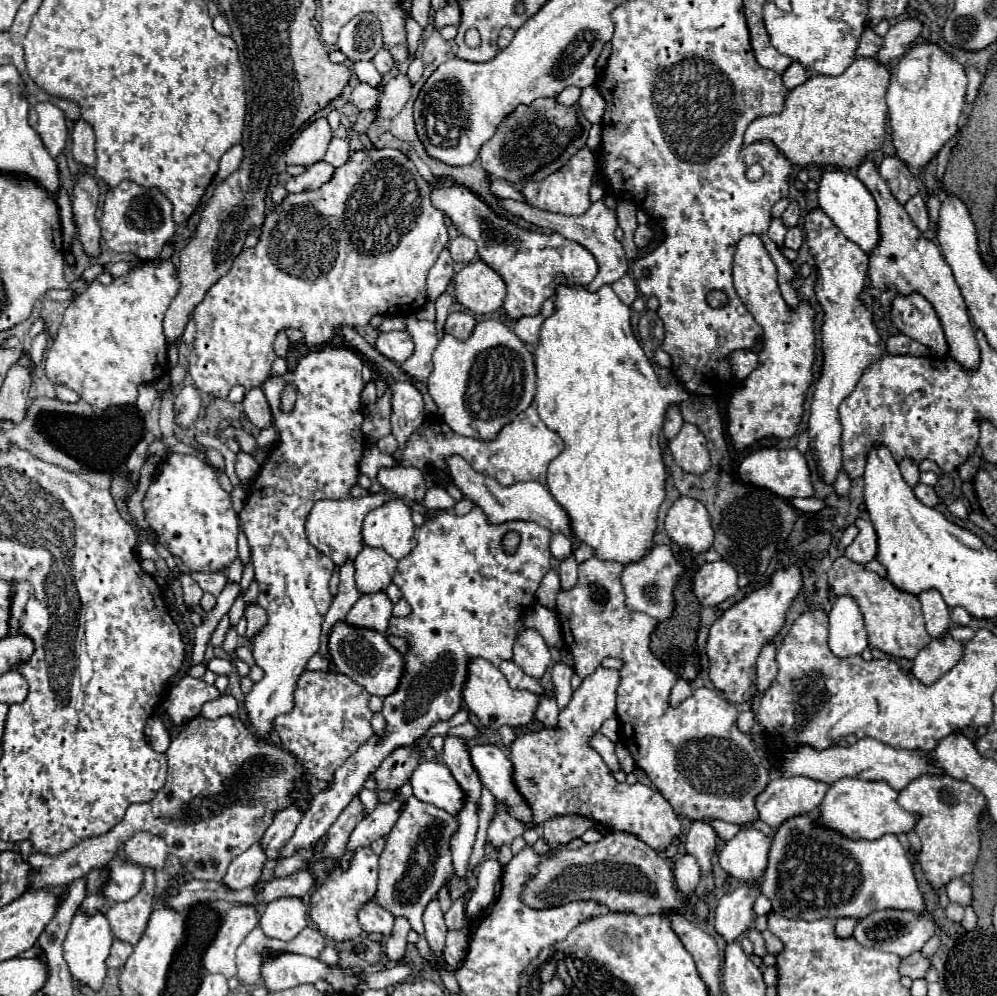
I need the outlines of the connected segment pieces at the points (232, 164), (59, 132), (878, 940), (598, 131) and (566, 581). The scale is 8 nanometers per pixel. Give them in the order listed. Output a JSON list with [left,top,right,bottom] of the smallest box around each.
[[214,146,244,184],[30,102,68,158],[852,908,936,958],[588,124,602,152],[560,552,578,590]]

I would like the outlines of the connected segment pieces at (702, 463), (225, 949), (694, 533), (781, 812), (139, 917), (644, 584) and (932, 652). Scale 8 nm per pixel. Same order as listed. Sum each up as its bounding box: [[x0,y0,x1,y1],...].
[[670,424,710,474],[202,904,258,978],[664,496,714,554],[756,776,826,828],[106,874,154,946],[620,546,684,622],[912,634,962,684]]

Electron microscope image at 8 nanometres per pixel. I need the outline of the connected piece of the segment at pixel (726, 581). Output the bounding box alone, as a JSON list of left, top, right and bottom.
[692,562,738,606]

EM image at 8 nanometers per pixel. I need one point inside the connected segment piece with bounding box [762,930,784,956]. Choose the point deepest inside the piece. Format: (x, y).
(774, 945)

